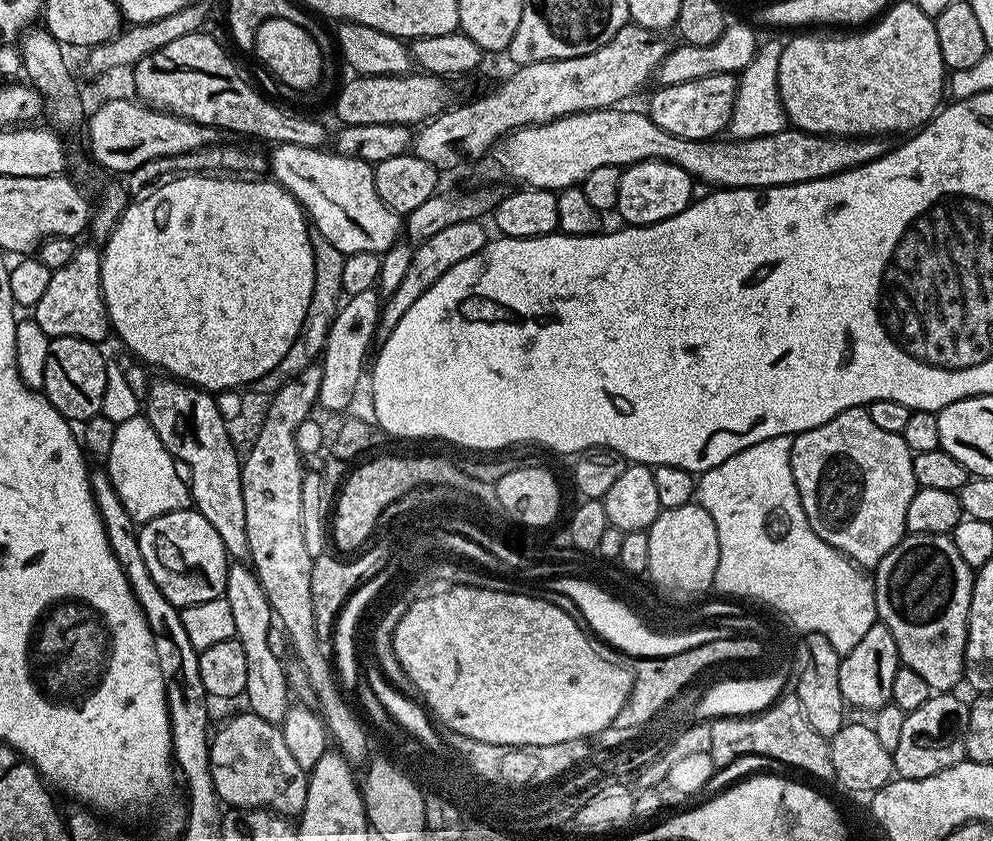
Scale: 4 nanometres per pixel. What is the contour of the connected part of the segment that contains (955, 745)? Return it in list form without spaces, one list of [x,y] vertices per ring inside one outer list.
[[[952,692],[933,694],[929,700],[922,702],[918,710],[905,715],[901,737],[893,752],[893,769],[901,779],[930,778],[930,774],[938,774],[966,759],[966,730],[970,726],[970,704],[967,699],[964,701],[962,697],[956,695]]]

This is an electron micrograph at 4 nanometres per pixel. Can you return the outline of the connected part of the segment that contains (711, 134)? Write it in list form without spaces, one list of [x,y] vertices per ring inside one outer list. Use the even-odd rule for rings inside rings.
[[[710,74],[706,78],[694,78],[694,82],[665,84],[657,87],[652,101],[646,105],[648,117],[662,130],[678,134],[678,138],[711,140],[725,131],[732,117],[736,101],[737,77],[733,74]]]

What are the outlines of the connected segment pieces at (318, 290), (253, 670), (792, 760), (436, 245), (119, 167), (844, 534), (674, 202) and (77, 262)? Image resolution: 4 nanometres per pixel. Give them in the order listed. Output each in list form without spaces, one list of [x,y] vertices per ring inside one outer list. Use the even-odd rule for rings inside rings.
[[[315,239],[313,241],[315,250],[315,278],[314,290],[310,300],[310,310],[308,311],[306,322],[303,323],[303,328],[300,331],[298,339],[290,346],[289,353],[282,358],[282,362],[270,370],[269,374],[263,375],[262,378],[256,379],[250,386],[251,392],[264,396],[263,398],[271,397],[272,394],[285,385],[290,378],[294,378],[295,374],[300,374],[302,370],[306,370],[309,365],[315,363],[319,356],[324,351],[325,340],[328,337],[328,327],[332,324],[332,319],[336,315],[339,305],[342,300],[342,273],[345,266],[345,254],[339,251],[325,240]]]
[[[229,563],[223,599],[230,602],[236,631],[234,639],[242,642],[242,650],[246,653],[246,690],[243,699],[248,700],[247,711],[271,724],[283,725],[290,707],[290,676],[287,671],[284,673],[285,661],[275,657],[270,648],[270,628],[274,623],[272,607],[255,572],[247,563]]]
[[[784,694],[763,712],[746,716],[722,716],[711,721],[710,752],[717,769],[724,770],[727,764],[743,756],[769,756],[780,764],[801,768],[820,780],[831,781],[834,777],[834,762],[830,760],[828,740],[806,718],[802,702],[794,694]]]
[[[479,219],[454,222],[454,226],[446,226],[446,230],[438,230],[434,238],[426,238],[422,246],[412,251],[410,266],[406,269],[406,278],[402,278],[402,284],[398,286],[383,309],[378,327],[381,337],[392,333],[394,326],[402,322],[402,314],[406,314],[406,310],[410,310],[410,306],[414,306],[414,302],[418,302],[418,298],[422,298],[422,294],[426,294],[426,290],[430,290],[430,286],[434,286],[434,282],[438,282],[442,274],[446,274],[446,270],[458,266],[458,262],[470,258],[470,254],[478,254],[488,245],[490,233],[480,223]]]
[[[131,99],[108,100],[86,120],[88,148],[93,158],[112,172],[127,174],[142,166],[142,162],[151,162],[154,158],[197,152],[221,143],[222,132],[219,128],[175,116],[172,112],[162,112],[139,99]]]
[[[864,406],[847,408],[822,426],[795,433],[788,461],[798,486],[798,494],[802,498],[802,510],[806,510],[806,518],[814,534],[818,534],[822,542],[834,546],[834,550],[841,552],[861,569],[875,569],[908,532],[906,510],[910,510],[910,502],[918,490],[913,455],[903,435],[890,434],[890,430],[879,428],[870,419]]]
[[[643,160],[637,164],[629,164],[620,173],[620,185],[618,186],[618,202],[615,211],[625,225],[643,226],[657,224],[682,210],[692,203],[693,177],[686,170],[674,166],[665,160]]]
[[[81,243],[74,258],[66,266],[55,269],[42,298],[38,298],[34,309],[34,319],[49,336],[69,336],[82,338],[92,344],[104,342],[110,336],[108,311],[104,305],[104,292],[100,289],[101,249],[95,243]]]

